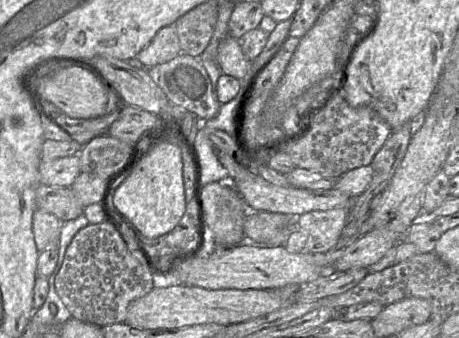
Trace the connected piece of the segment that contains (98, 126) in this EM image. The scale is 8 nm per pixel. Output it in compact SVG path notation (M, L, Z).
M115 93L118 110L112 111L97 118L81 119L66 115L52 103L47 103L52 116L68 132L73 140L81 145L87 144L91 139L108 133L111 124L118 117L119 109L123 106L121 99Z

